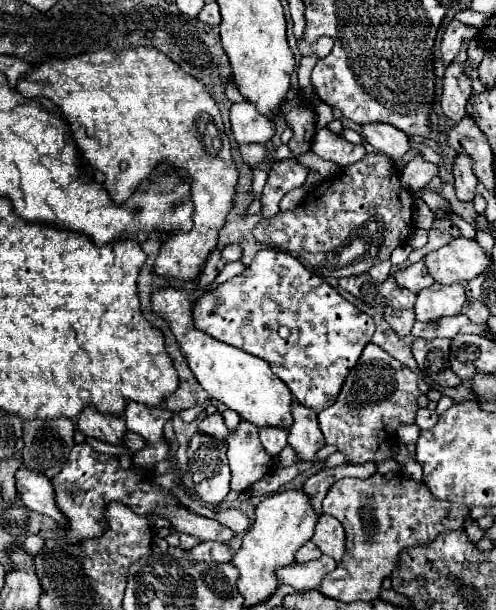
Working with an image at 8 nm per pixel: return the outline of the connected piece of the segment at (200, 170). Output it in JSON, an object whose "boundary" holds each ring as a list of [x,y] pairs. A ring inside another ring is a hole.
{"boundary":[[[136,47],[120,51],[120,55],[104,49],[66,59],[48,59],[20,77],[16,89],[24,97],[48,97],[62,109],[82,157],[90,167],[106,175],[106,189],[116,203],[124,203],[158,161],[168,159],[192,175],[194,227],[188,233],[168,235],[154,261],[154,271],[194,279],[218,241],[218,229],[232,207],[238,181],[218,105],[204,85],[158,49]],[[122,161],[128,163],[126,171],[120,171]]]}

